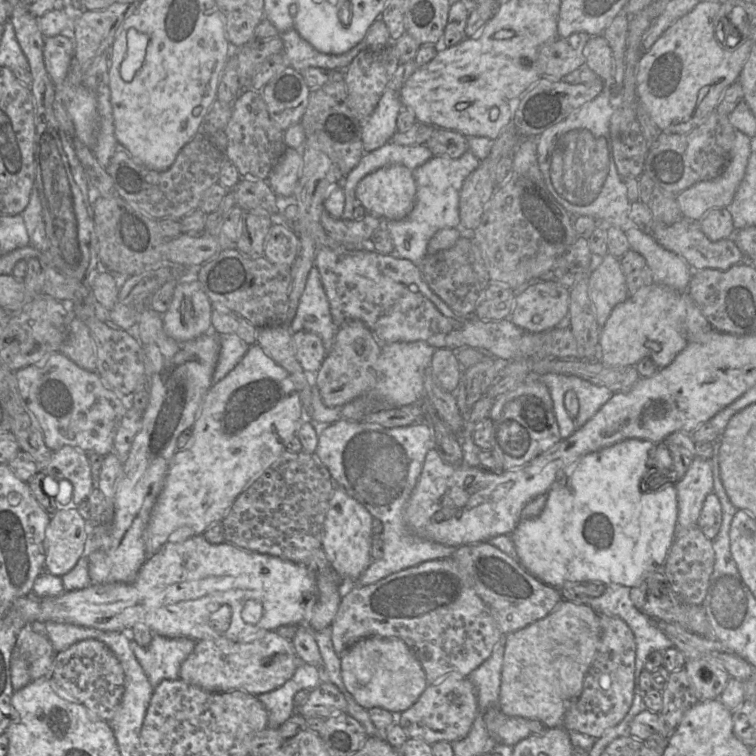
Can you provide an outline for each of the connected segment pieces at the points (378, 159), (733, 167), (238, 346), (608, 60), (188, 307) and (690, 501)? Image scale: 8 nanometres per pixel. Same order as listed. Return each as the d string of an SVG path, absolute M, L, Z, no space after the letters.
M389 142L376 150L366 152L357 166L340 183L345 196L342 219L353 219L352 213L354 207L361 205L356 198L355 189L359 181L365 176L389 165L403 165L413 170L423 165L432 157L433 154L424 144L403 146Z
M735 129L732 155L722 174L712 180L697 182L676 196L676 201L683 217L690 221L698 222L711 209L727 207L732 202L745 175L748 159L754 147L753 139Z
M218 334L220 353L212 377L212 385L221 381L240 362L249 345L235 334Z
M603 35L590 37L585 47L585 65L605 82L606 88L612 88L612 50Z
M197 279L178 281L169 309L163 314L165 333L177 341L190 341L212 330L212 304Z
M695 457L684 477L675 485L678 516L675 537L680 530L696 525L706 497L713 492L710 459Z

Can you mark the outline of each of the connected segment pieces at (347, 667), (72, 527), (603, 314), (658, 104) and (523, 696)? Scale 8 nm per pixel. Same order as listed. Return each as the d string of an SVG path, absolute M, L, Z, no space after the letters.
M372 636L354 643L341 656L341 674L346 689L360 706L367 710L384 708L395 715L409 709L428 687L414 651L396 637Z
M76 508L57 511L51 515L45 531L45 570L62 577L86 554L89 548L88 522Z
M607 254L598 260L587 278L587 285L596 320L602 327L612 310L628 298L619 259Z
M700 1L689 13L673 23L641 56L636 74L638 102L646 109L661 132L684 134L703 125L716 110L721 97L738 80L749 56L752 41L741 40L736 47L723 46L715 36L720 2Z
M560 601L544 618L505 635L498 705L511 717L537 720L547 728L562 727L568 707L580 696L586 673L591 666L600 639L599 614L587 604Z

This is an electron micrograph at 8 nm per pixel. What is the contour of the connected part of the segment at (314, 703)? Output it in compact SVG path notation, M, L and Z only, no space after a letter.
M329 681L320 682L311 690L306 702L295 710L302 717L323 717L347 713L348 703L343 693Z

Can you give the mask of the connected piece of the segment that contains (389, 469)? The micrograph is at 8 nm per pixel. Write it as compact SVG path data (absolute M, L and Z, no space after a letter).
M360 399L345 404L342 409L340 421L324 429L318 437L316 455L330 472L334 482L362 504L367 511L383 524L383 555L380 559L372 559L369 566L356 581L343 581L344 594L355 586L364 586L375 583L393 573L409 567L417 566L423 562L449 558L457 547L444 545L412 533L404 519L406 504L421 475L426 454L433 447L433 435L430 426L425 422L415 423L406 427L386 428L375 423L365 423L363 418L364 405Z

